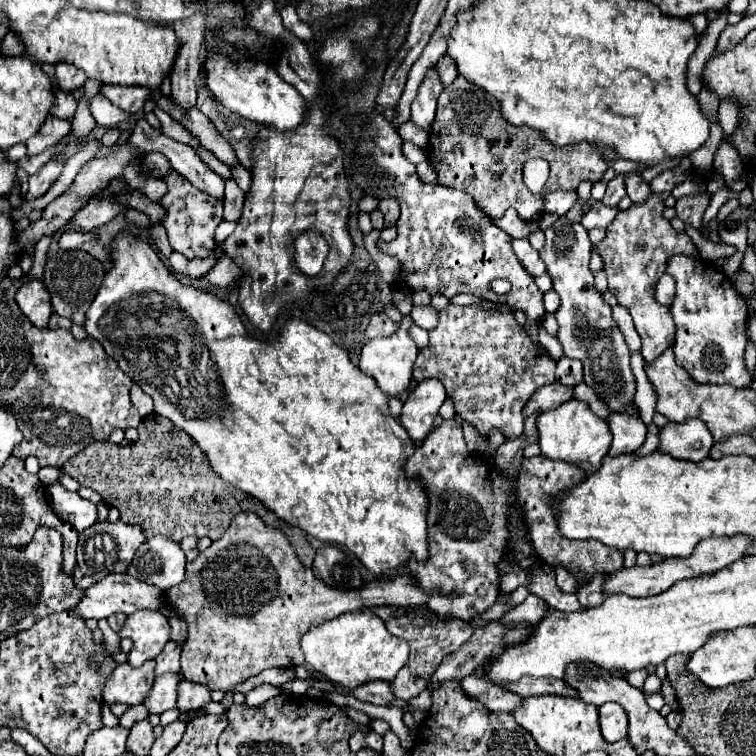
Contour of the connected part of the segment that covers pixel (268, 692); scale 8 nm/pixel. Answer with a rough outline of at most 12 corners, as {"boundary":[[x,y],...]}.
{"boundary":[[260,684],[246,694],[248,706],[260,706],[282,690]]}

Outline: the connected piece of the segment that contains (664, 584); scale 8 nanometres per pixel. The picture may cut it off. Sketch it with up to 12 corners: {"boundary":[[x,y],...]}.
{"boundary":[[706,538],[688,558],[622,568],[606,594],[646,598],[740,560],[752,540]]}

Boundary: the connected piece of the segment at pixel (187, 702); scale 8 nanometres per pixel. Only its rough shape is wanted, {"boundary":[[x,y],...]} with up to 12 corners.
{"boundary":[[188,680],[178,686],[178,708],[206,706],[210,690]]}

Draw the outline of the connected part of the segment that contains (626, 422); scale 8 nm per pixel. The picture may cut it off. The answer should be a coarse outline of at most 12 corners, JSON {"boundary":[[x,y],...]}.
{"boundary":[[614,412],[610,456],[632,454],[646,440],[640,418]]}

